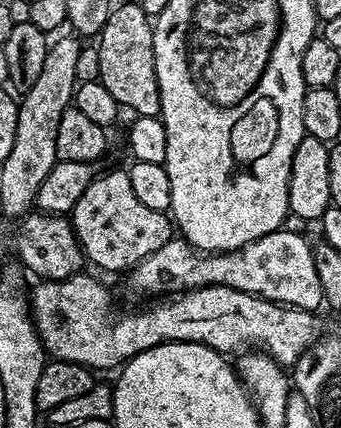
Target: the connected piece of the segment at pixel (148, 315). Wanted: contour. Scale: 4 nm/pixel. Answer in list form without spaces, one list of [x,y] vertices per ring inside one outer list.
[[[86,274],[39,282],[34,295],[32,291],[32,318],[42,346],[54,359],[79,363],[98,373],[109,367],[121,368],[133,355],[159,347],[161,343],[202,343],[223,353],[230,353],[233,347],[259,343],[265,354],[271,355],[284,369],[290,369],[324,335],[315,312],[273,303],[250,291],[237,291],[231,287],[183,291],[165,301],[155,302],[158,303],[155,307],[146,307],[135,315],[110,320],[109,289]]]

